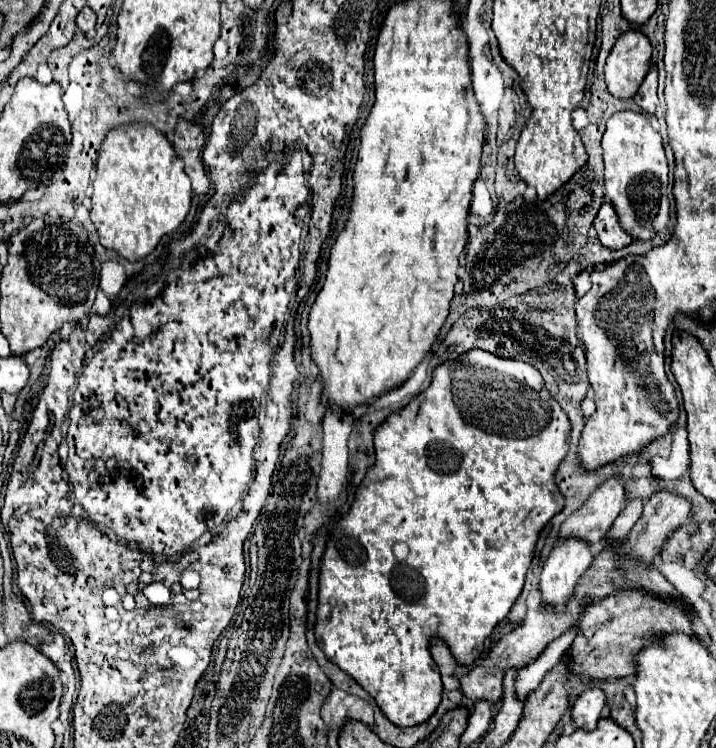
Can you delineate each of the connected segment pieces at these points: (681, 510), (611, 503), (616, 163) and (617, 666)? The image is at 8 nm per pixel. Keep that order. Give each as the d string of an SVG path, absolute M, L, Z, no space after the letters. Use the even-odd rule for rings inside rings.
M657 490L651 494L651 498L645 502L645 512L641 516L641 520L637 520L637 524L633 526L633 530L629 532L625 544L621 546L621 554L627 554L627 556L633 556L637 560L645 560L645 562L653 562L655 554L663 548L665 540L667 540L667 534L675 528L679 528L687 516L689 516L689 510L691 510L691 500L681 496L681 494L675 494L675 492L669 492L669 490Z
M619 478L605 480L589 498L587 502L577 508L563 524L561 524L561 538L577 536L587 542L603 540L619 516L621 508L625 506L625 486Z
M621 110L609 120L607 130L603 134L603 160L605 160L605 198L613 206L605 202L599 208L597 218L593 222L601 244L611 250L619 250L631 244L633 238L651 240L657 232L665 232L669 222L667 158L661 134L649 124L645 114Z
M629 590L629 592L615 592L613 596L607 596L599 602L593 602L591 606L587 606L585 616L581 616L579 620L581 624L577 624L577 636L571 644L571 648L567 650L567 662L569 662L569 670L573 672L573 676L585 676L591 680L609 680L609 678L623 678L623 676L633 676L635 672L635 652L639 652L653 636L653 640L659 640L655 636L665 636L673 630L683 630L685 634L691 634L689 628L689 620L685 620L685 612L681 612L681 608L673 608L673 604L661 604L661 600L657 600L657 596L645 596L645 592L637 592L637 590Z

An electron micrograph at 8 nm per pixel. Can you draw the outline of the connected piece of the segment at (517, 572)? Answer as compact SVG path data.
M469 350L457 360L445 362L433 370L433 382L423 394L423 402L413 420L403 420L401 410L391 414L373 432L375 440L375 464L371 466L358 486L355 502L347 516L343 516L327 540L327 548L319 564L319 600L317 600L317 622L315 638L325 656L349 674L365 692L369 692L385 718L399 728L421 724L427 720L441 702L441 676L433 668L433 658L427 656L429 642L443 638L457 660L457 664L471 666L483 652L483 642L489 638L493 628L509 614L513 602L519 598L525 582L525 572L533 560L537 536L541 528L563 508L563 496L555 486L555 472L569 450L571 422L561 406L545 392L541 374L525 362L505 360L485 350Z

